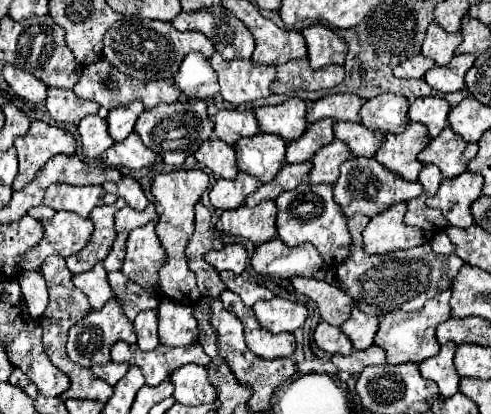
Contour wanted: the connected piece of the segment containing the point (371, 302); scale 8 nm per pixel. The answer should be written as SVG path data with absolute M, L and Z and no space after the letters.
M367 216L349 218L349 234L353 238L351 254L347 256L345 264L341 262L335 270L339 288L353 298L353 302L361 312L369 316L383 316L395 310L415 312L421 310L423 304L431 298L431 286L445 286L445 288L451 286L451 280L459 272L463 262L453 256L435 254L431 250L431 244L421 244L385 256L369 256L367 252L363 252L362 232L368 222Z

